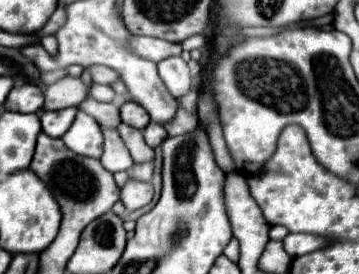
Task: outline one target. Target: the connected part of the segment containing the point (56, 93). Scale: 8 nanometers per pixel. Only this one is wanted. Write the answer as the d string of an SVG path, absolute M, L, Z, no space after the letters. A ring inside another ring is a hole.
M62 77L52 85L42 87L44 89L44 107L42 111L58 111L58 109L66 109L66 107L76 107L80 105L86 97L90 87L86 87L80 79L76 77Z

